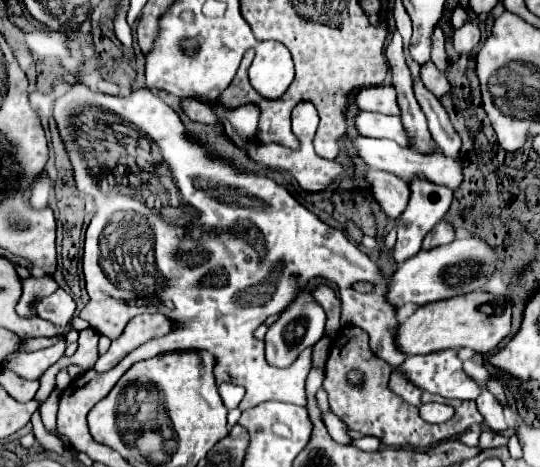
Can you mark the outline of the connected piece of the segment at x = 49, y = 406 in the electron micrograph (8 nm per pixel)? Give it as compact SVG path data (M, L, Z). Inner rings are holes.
M55 388L55 390L49 394L49 398L39 406L39 414L41 414L41 420L43 420L45 428L51 430L51 432L55 432L55 435L63 440L65 446L70 447L68 438L61 436L61 434L55 430L55 416L57 416L57 406L59 406L59 396L61 396L61 390Z

